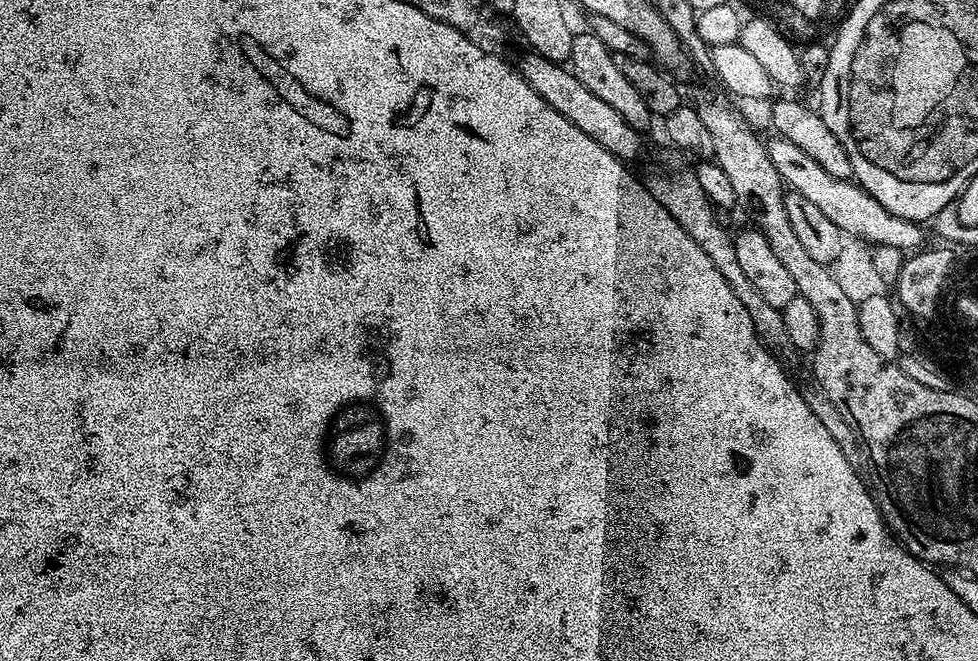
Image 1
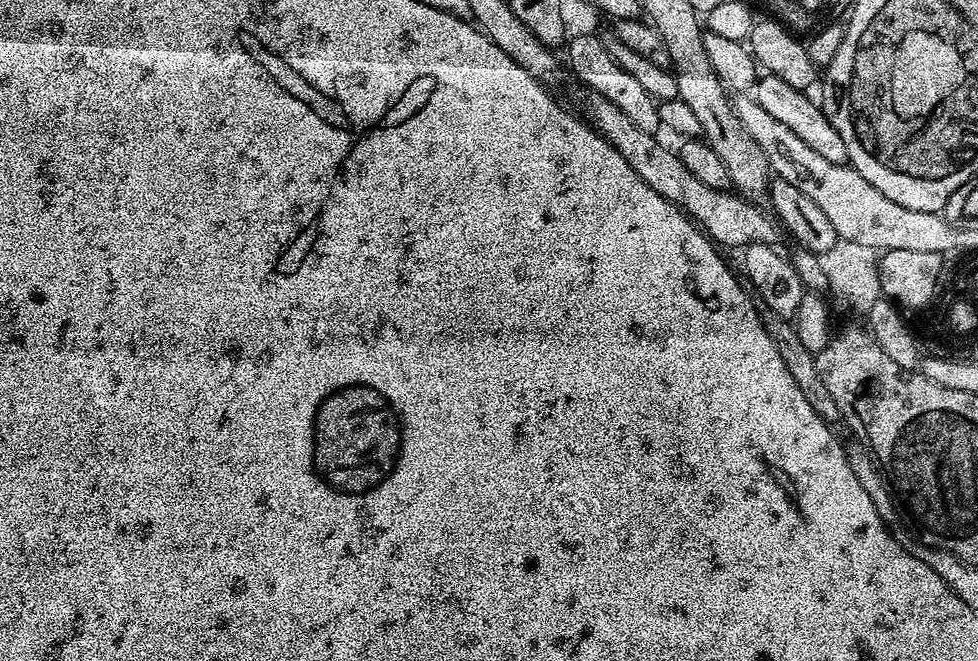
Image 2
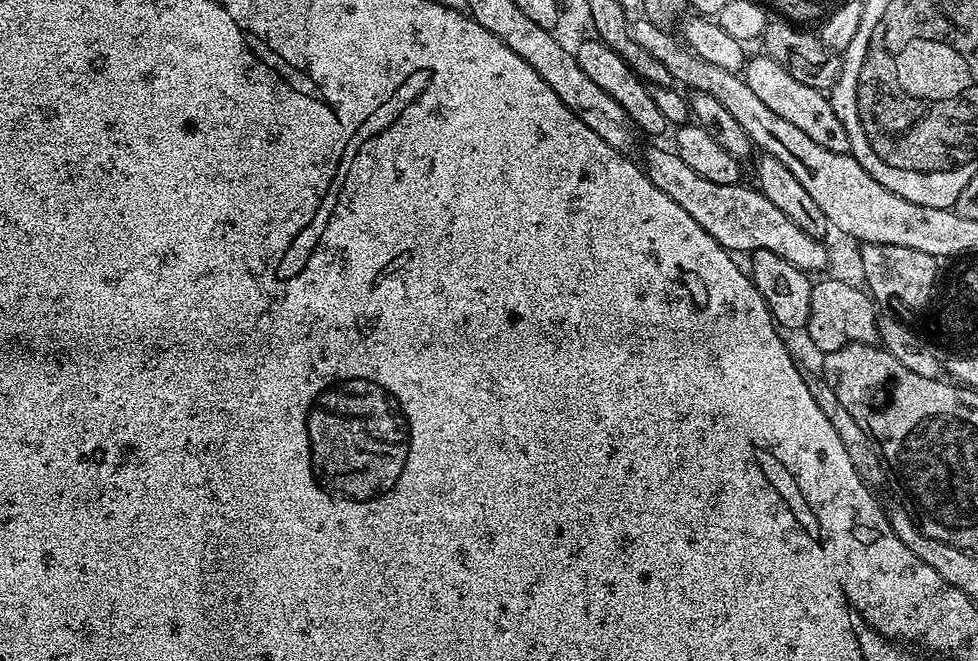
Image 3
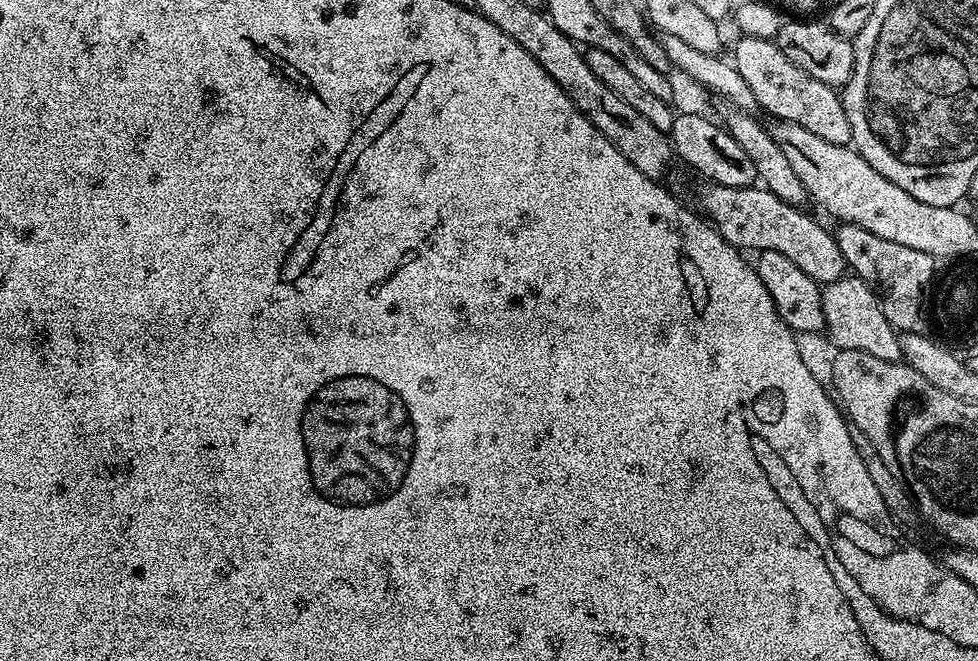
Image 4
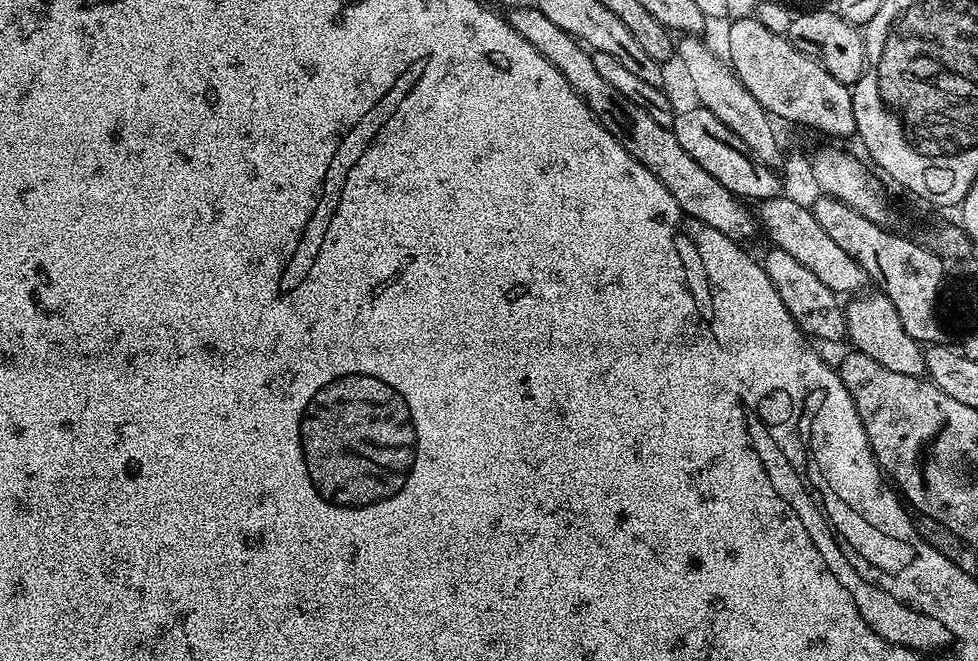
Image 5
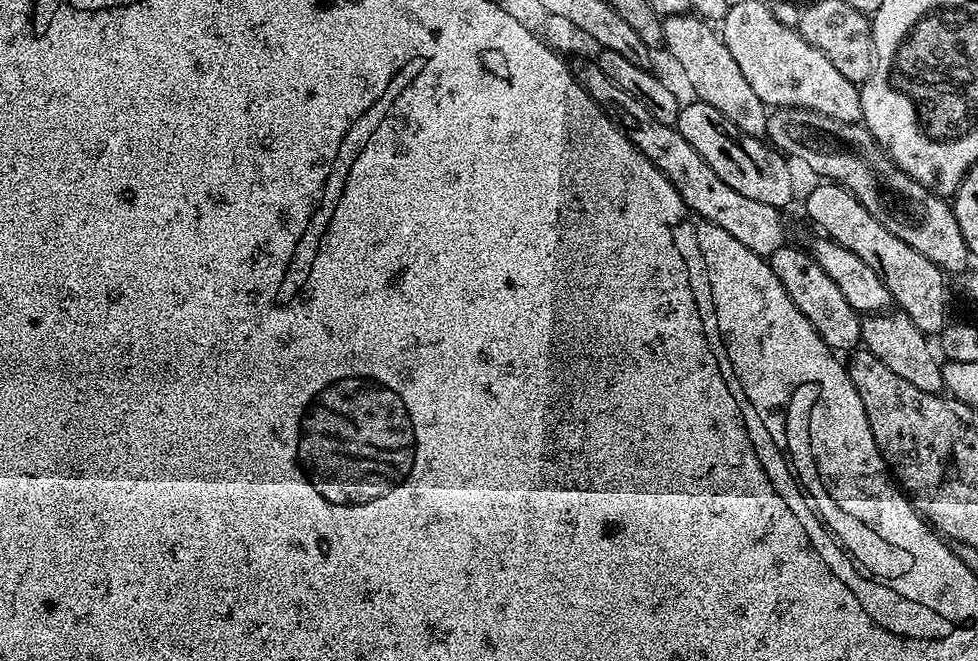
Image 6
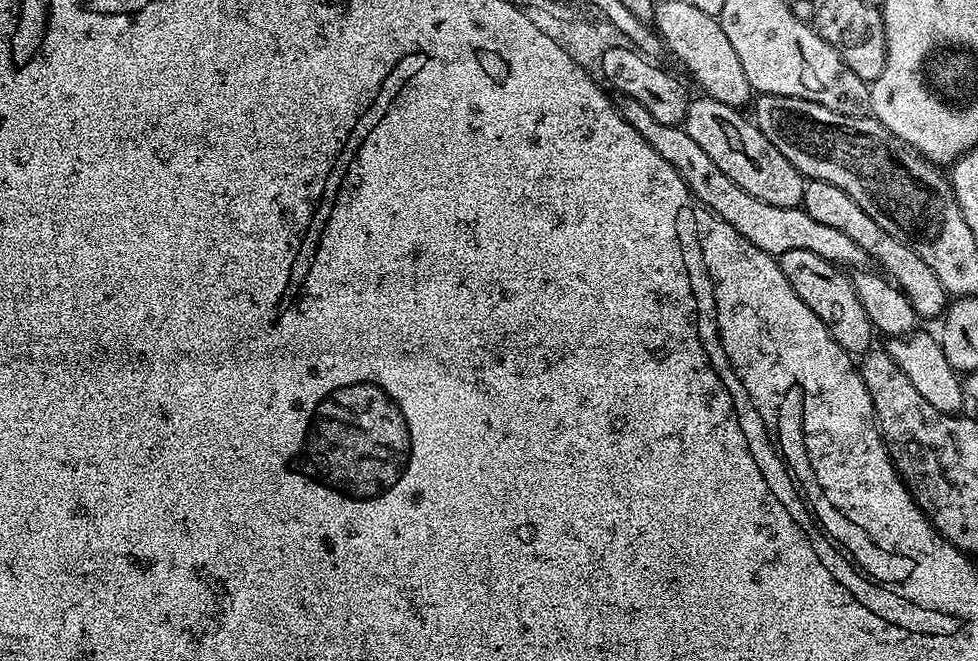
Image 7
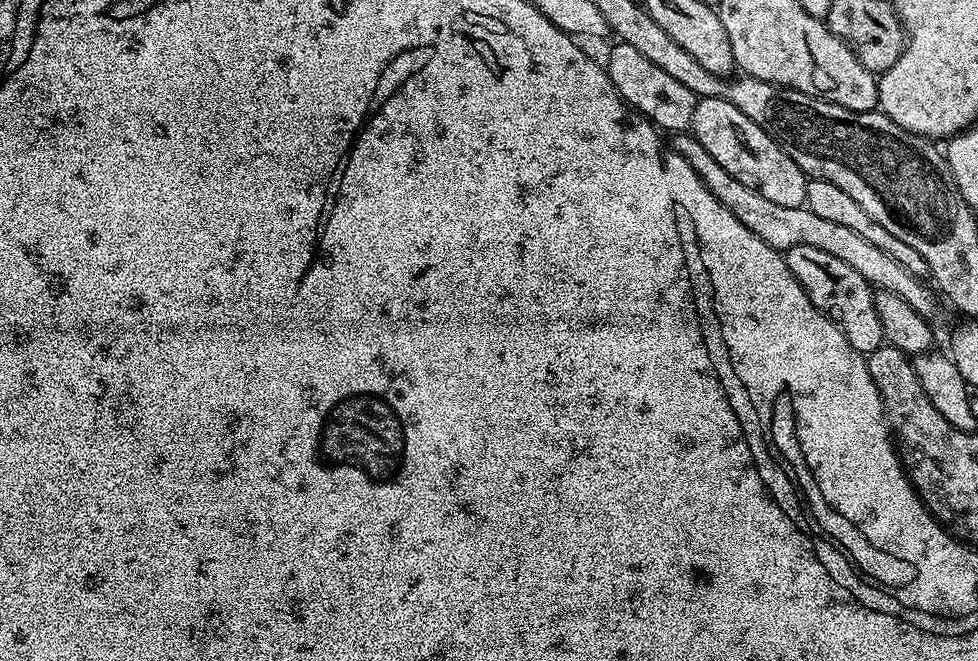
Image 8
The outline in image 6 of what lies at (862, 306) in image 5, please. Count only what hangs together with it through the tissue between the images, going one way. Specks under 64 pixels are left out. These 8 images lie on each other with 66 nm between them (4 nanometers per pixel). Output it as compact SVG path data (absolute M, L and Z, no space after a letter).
M899 310L889 311L887 314L868 314L860 321L860 338L863 347L878 362L886 362L898 378L906 378L910 386L918 386L918 390L944 392L944 379L942 378L942 364L938 359L932 357L932 348L928 345L929 337L907 316L905 312Z

